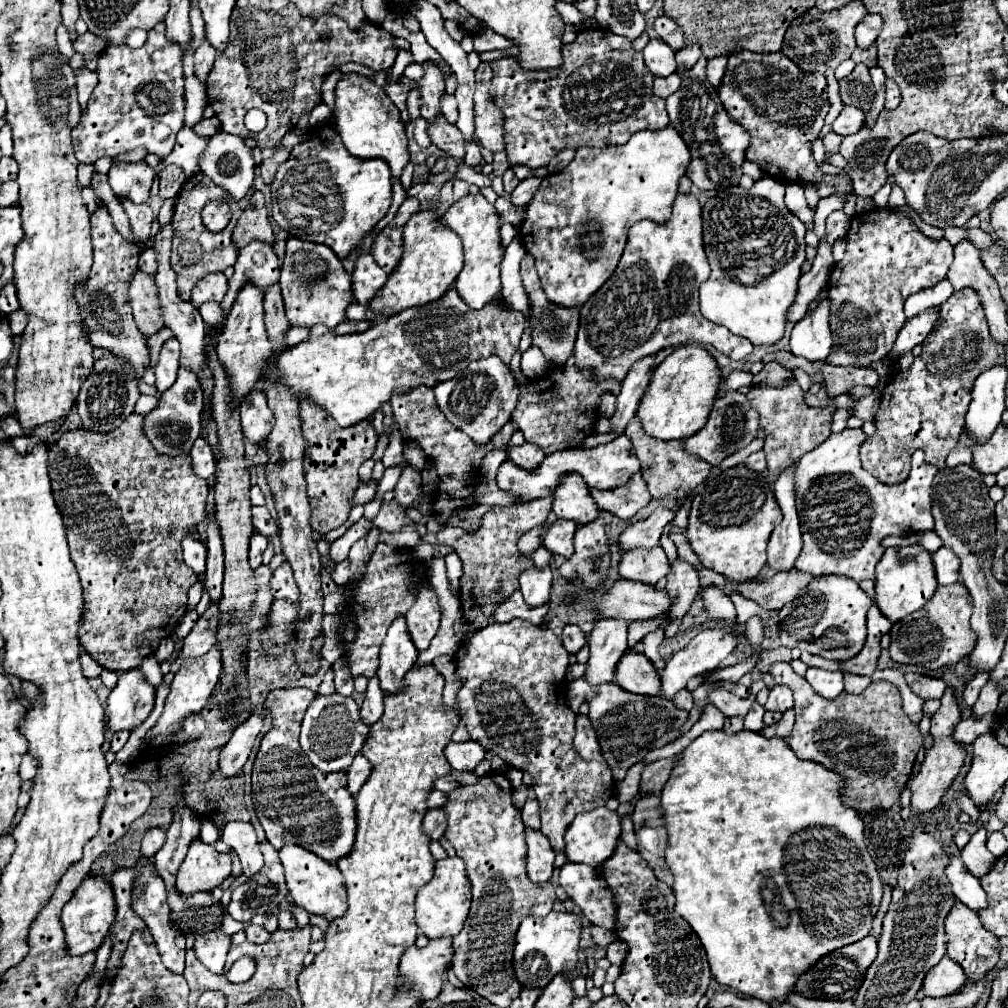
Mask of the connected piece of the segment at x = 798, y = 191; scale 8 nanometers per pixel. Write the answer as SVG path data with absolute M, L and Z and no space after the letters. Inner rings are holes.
M790 182L786 184L786 206L790 212L814 212L806 198L804 198L804 186L798 182Z

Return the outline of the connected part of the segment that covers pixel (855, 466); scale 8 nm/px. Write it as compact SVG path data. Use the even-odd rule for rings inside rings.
M846 428L840 434L830 434L826 442L806 452L796 462L794 492L796 492L796 506L798 506L802 538L804 538L802 554L798 556L798 562L794 566L798 572L812 574L814 578L820 578L826 574L842 574L842 576L850 576L856 582L874 578L874 568L884 554L884 548L880 546L882 538L898 536L906 532L914 534L914 532L924 532L934 528L934 518L930 512L930 506L932 506L930 496L932 496L932 480L938 468L928 464L924 451L918 449L911 456L910 476L898 484L884 484L872 474L868 474L866 470L862 470L860 466L858 450L864 440L866 440L866 434L860 428L858 430Z

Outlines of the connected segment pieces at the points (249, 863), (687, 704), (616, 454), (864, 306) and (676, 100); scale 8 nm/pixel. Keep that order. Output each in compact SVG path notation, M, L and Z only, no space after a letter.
M238 820L226 822L220 836L228 846L232 846L236 850L246 878L252 878L264 866L260 844L256 840L256 832L250 822L238 822Z
M682 688L682 692L678 692L678 694L674 694L672 696L672 700L678 704L678 706L684 706L684 710L692 710L692 706L694 706L694 700L692 700L692 692L690 690L686 690L686 688Z
M622 434L616 440L604 444L604 446L596 446L592 450L558 450L552 452L548 456L544 456L542 464L538 464L534 470L524 470L520 466L516 466L512 460L504 460L498 468L496 474L496 484L500 490L504 490L510 496L518 496L518 498L526 498L526 500L534 500L534 498L542 498L542 496L550 496L552 488L558 484L558 478L564 472L578 472L582 474L584 482L590 488L600 488L600 490L614 490L618 486L624 486L628 482L628 478L632 474L636 474L640 470L640 462L632 450L630 440Z
M894 210L856 214L846 242L846 254L842 262L834 264L828 280L834 344L826 362L834 366L870 366L890 352L898 330L904 326L904 300L914 292L936 286L946 276L952 262L952 244L946 238L932 240L924 236L904 212Z
M706 58L688 70L688 74L682 78L680 88L666 98L666 108L670 114L670 124L676 128L676 132L684 138L692 162L688 166L688 178L700 188L700 190L718 190L724 186L738 184L742 170L740 164L744 160L744 150L750 144L750 134L734 122L728 112L724 110L718 92L714 86L706 80Z

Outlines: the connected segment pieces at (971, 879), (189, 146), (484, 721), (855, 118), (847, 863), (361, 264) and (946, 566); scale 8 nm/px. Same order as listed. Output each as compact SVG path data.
M948 854L948 866L946 866L946 878L952 884L954 896L978 912L978 908L986 908L986 892L982 890L976 876L966 870L964 862L960 860L960 854Z
M184 126L178 132L174 150L170 152L170 156L166 156L164 162L170 162L170 164L176 164L176 166L184 168L184 174L190 178L196 172L200 172L198 160L200 160L202 152L206 150L208 142L210 142L210 136L200 136L192 128Z
M514 618L504 624L490 624L476 630L456 652L456 676L462 680L462 686L456 694L460 720L466 724L466 730L472 740L482 744L486 750L494 750L504 762L512 764L522 772L530 772L538 782L532 782L536 800L542 810L540 832L550 840L556 852L564 852L564 828L580 812L592 812L606 804L614 794L612 772L606 762L582 762L572 750L574 738L574 720L576 714L566 704L566 668L568 652L550 628L534 626L526 620Z
M844 106L840 116L834 120L832 130L840 136L848 136L848 134L858 132L862 128L862 124L864 124L864 112L854 106Z
M706 730L676 756L674 770L660 792L660 810L668 832L666 864L674 876L674 912L682 916L700 938L708 954L710 970L718 984L730 986L740 994L762 998L764 1002L784 1002L786 994L794 990L798 974L808 970L818 958L822 958L822 954L828 954L842 944L846 946L870 934L872 916L882 898L882 880L878 878L878 870L864 844L864 822L852 808L842 804L838 794L840 786L842 778L834 770L828 770L818 762L798 758L782 738L766 738L762 732L740 730L736 734L726 734L724 730Z
M368 252L358 254L356 266L352 272L354 298L360 304L370 302L370 294L374 294L374 290L378 290L378 286L382 286L382 282L386 282L386 278L388 278L388 274L374 262L374 258Z
M942 546L938 552L932 554L932 560L934 560L934 568L936 568L938 586L950 586L950 584L958 582L958 578L960 578L960 574L958 574L960 562L954 556L952 550L946 550Z

